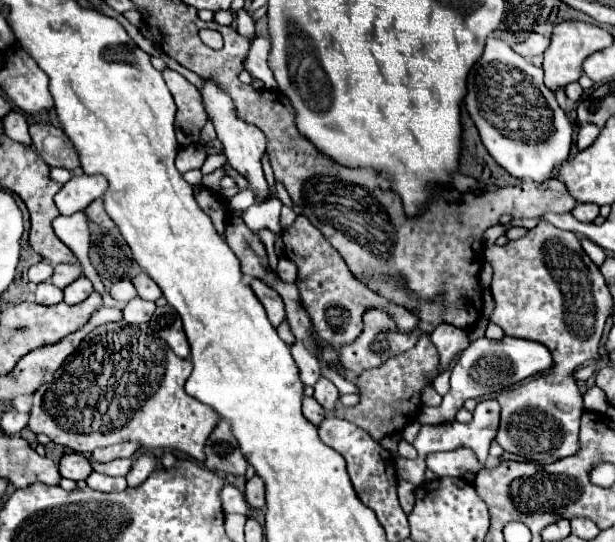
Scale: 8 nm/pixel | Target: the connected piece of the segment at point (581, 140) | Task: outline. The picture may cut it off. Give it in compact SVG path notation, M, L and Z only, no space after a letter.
M583 124L579 134L577 134L577 146L579 146L579 150L585 150L587 146L591 146L597 136L599 136L599 126L595 126L595 124Z

